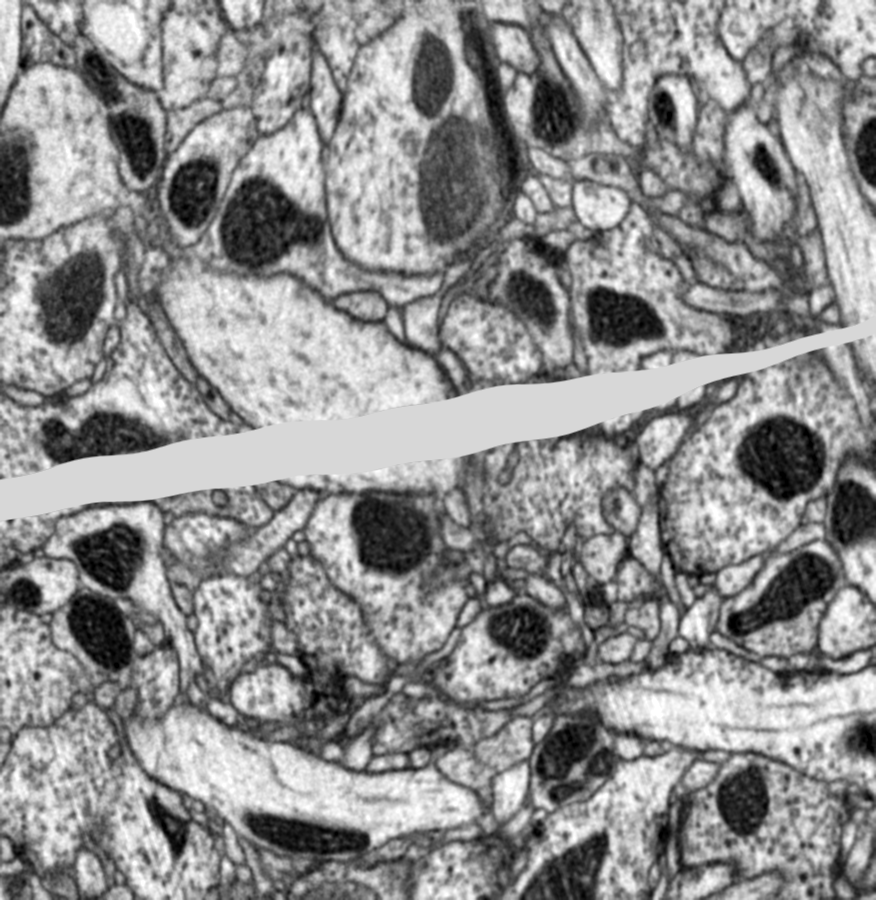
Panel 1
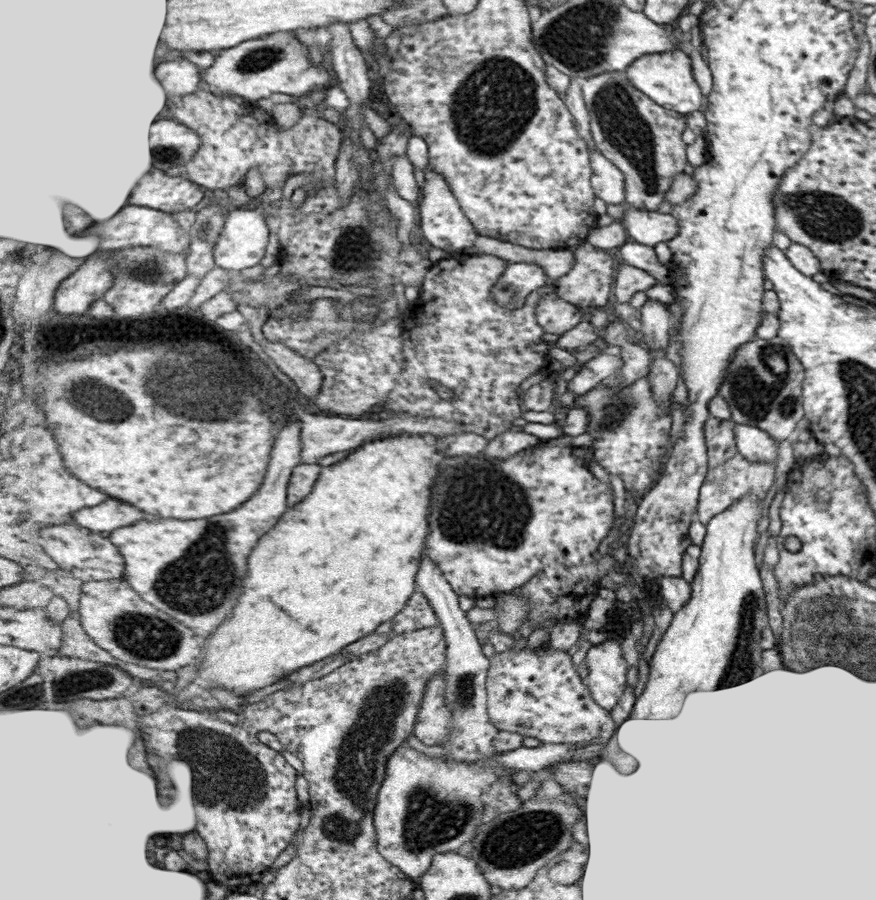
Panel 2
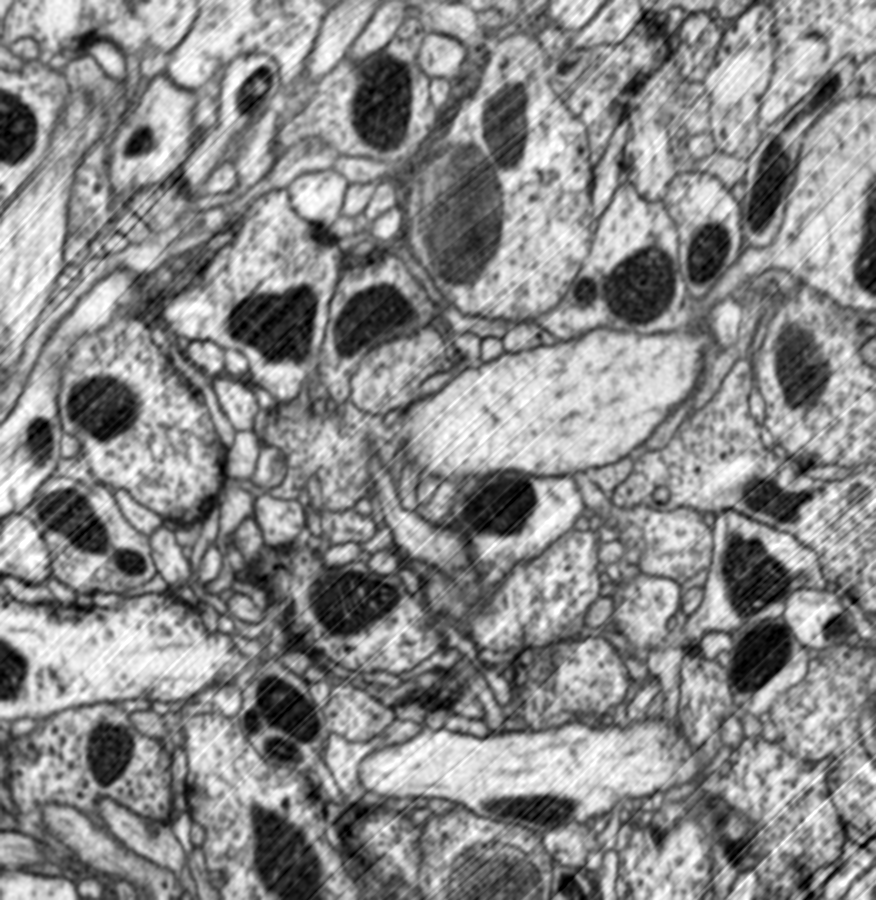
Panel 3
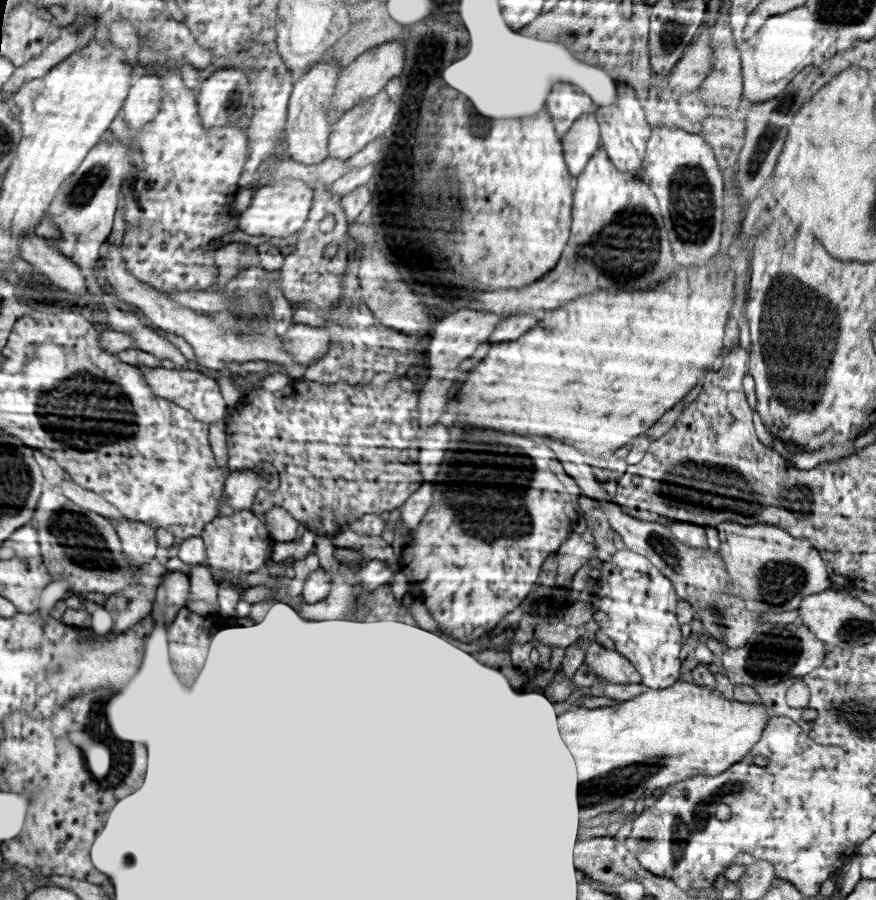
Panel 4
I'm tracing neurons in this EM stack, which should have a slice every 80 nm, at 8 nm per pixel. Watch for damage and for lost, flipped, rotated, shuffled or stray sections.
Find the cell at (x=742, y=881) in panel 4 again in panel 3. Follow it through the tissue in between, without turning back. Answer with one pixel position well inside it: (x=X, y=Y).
(x=741, y=896)

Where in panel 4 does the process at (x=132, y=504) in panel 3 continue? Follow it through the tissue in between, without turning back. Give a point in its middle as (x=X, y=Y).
(x=139, y=545)

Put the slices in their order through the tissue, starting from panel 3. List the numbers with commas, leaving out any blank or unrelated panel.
3, 1, 2, 4

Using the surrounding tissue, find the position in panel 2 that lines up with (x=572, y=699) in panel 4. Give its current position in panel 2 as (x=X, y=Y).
(x=645, y=647)

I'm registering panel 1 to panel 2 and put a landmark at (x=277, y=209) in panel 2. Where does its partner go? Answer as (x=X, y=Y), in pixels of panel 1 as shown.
(x=639, y=230)

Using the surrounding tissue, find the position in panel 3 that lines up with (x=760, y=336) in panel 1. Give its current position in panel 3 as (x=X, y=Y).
(x=131, y=307)

